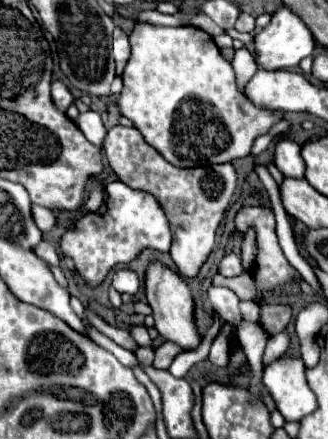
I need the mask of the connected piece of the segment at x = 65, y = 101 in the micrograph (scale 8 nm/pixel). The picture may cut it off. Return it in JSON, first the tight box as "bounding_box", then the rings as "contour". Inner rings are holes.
{"bounding_box":[52,80,72,112],"contour":[[[60,80],[52,82],[52,102],[56,104],[56,108],[60,108],[60,112],[66,112],[72,104],[72,94]]]}

